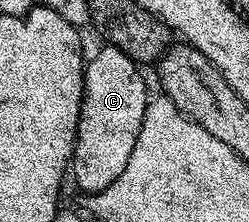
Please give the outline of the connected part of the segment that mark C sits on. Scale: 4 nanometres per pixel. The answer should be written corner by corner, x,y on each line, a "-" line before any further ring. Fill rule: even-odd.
104,44
97,57
86,62
83,70
83,102
77,123
75,146
69,162
69,177
84,195
100,193
125,171
137,135
145,119
149,94
140,66
116,45

